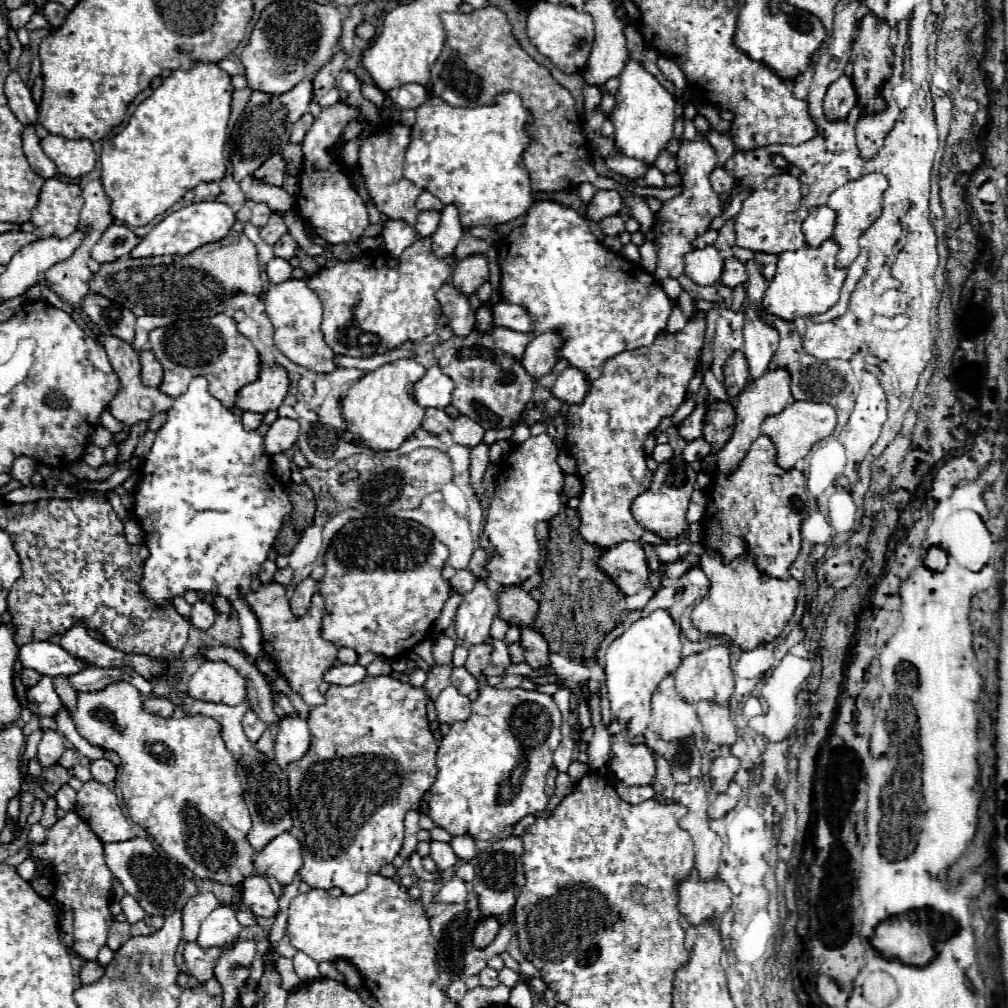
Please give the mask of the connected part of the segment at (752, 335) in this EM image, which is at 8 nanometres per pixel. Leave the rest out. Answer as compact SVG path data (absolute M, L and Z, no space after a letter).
M753 302L747 304L745 308L745 348L743 354L749 362L749 370L751 370L751 378L759 378L767 372L767 366L771 362L771 356L777 350L777 342L779 342L779 332L765 324L759 314L757 314L757 306Z

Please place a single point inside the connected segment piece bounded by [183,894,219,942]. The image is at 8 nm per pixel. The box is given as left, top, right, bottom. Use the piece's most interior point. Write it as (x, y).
(199, 907)

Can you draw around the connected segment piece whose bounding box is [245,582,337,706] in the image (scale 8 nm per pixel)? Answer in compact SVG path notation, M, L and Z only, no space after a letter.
M277 582L261 584L257 592L249 592L245 596L251 610L255 612L261 632L263 632L263 650L275 662L279 672L291 684L291 688L301 694L303 702L309 706L323 704L325 698L319 692L319 684L323 682L323 672L337 660L337 648L321 636L323 616L325 616L325 600L321 594L315 594L311 600L311 608L303 618L295 618L289 610L289 602L285 596L285 588Z

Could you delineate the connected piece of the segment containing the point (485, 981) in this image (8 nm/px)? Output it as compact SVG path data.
M489 966L479 972L479 978L481 978L481 986L485 986L485 988L495 988L495 986L499 984L499 980L497 980L497 970L493 970L493 968L489 968Z

